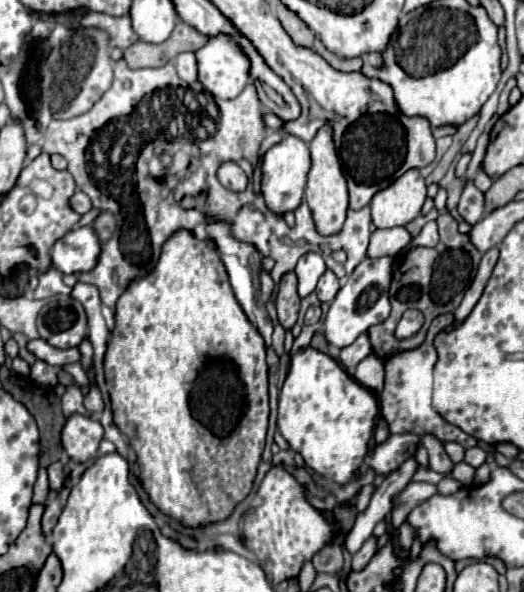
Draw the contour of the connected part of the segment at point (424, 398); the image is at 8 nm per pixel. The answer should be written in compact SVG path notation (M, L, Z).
M443 314L437 316L427 332L425 342L409 352L397 354L389 360L385 360L385 388L379 396L379 410L381 416L387 420L389 430L393 434L403 434L403 432L413 432L417 436L423 436L427 432L435 434L441 442L459 442L461 446L467 446L469 434L465 434L461 428L445 422L445 418L441 418L441 414L437 414L433 410L431 404L431 394L433 394L433 366L437 362L437 352L433 346L433 338L449 328L453 324L453 314Z

